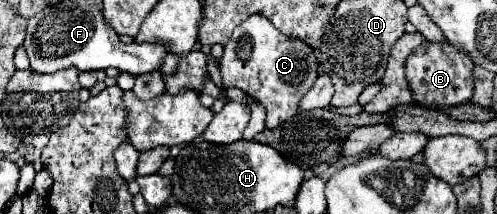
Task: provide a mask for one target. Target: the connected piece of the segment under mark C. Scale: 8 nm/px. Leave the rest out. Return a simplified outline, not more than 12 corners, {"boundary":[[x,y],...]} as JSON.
{"boundary":[[251,16],[225,44],[225,88],[297,114],[319,76],[315,50]]}

